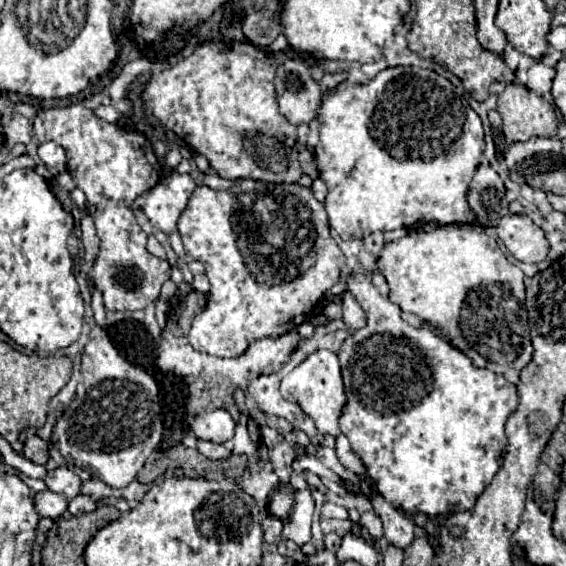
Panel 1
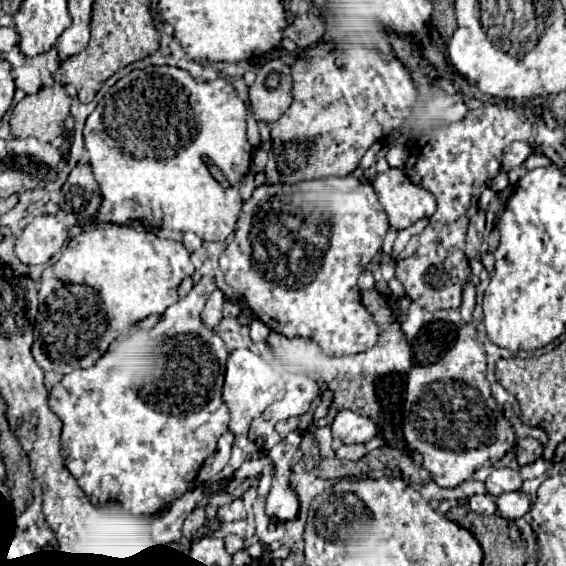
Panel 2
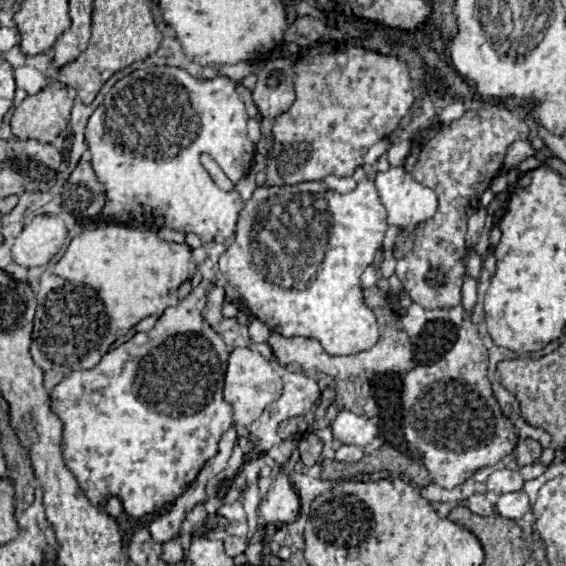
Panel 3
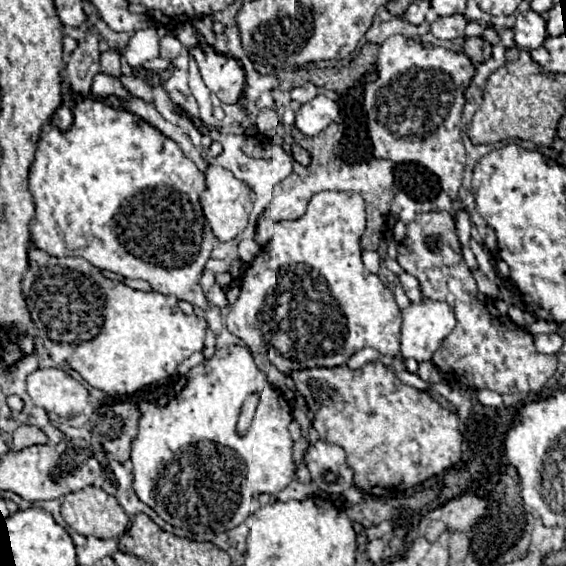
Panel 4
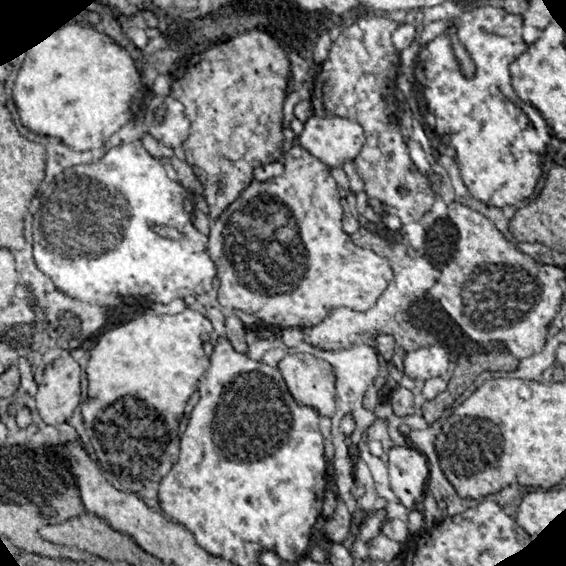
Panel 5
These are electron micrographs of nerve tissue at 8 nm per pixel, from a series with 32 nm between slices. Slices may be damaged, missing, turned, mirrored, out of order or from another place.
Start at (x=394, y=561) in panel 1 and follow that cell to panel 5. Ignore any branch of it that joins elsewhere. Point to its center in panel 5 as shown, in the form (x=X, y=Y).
(x=341, y=559)

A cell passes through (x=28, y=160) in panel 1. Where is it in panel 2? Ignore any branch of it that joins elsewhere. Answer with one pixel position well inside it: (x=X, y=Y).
(x=536, y=160)

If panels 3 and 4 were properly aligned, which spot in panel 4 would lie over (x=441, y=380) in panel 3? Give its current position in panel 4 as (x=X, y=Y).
(x=413, y=141)

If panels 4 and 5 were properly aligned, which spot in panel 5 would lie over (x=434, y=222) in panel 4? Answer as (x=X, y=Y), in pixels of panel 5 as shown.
(x=420, y=203)

